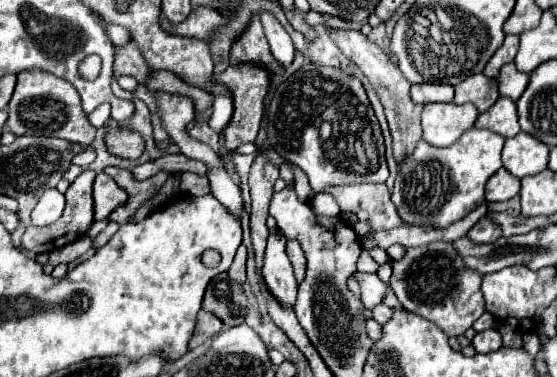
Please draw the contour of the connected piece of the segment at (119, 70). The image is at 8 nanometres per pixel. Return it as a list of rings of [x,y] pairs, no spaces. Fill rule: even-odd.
[[[128,43],[124,47],[116,47],[116,61],[114,61],[114,77],[118,79],[120,75],[132,75],[140,85],[146,85],[148,75],[152,69],[146,65],[142,51],[138,49],[136,43]]]

